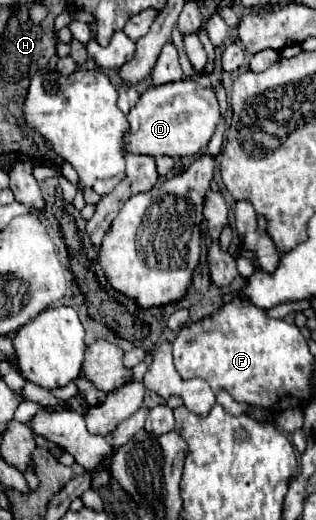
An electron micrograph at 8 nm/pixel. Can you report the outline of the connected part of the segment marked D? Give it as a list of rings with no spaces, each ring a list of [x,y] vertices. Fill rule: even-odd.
[[[181,79],[149,87],[141,95],[139,103],[127,113],[129,131],[125,133],[125,153],[151,155],[151,157],[197,155],[205,151],[219,119],[221,119],[219,103],[213,89],[203,89],[193,79]]]

